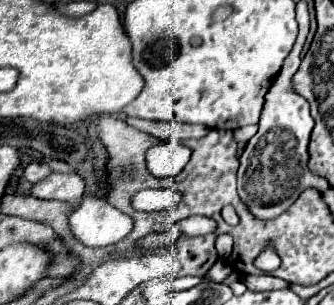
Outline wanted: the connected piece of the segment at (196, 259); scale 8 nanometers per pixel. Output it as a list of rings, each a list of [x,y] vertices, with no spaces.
[[[210,235],[190,237],[190,261],[181,260],[184,275],[206,275],[216,263],[216,251],[210,247]]]

